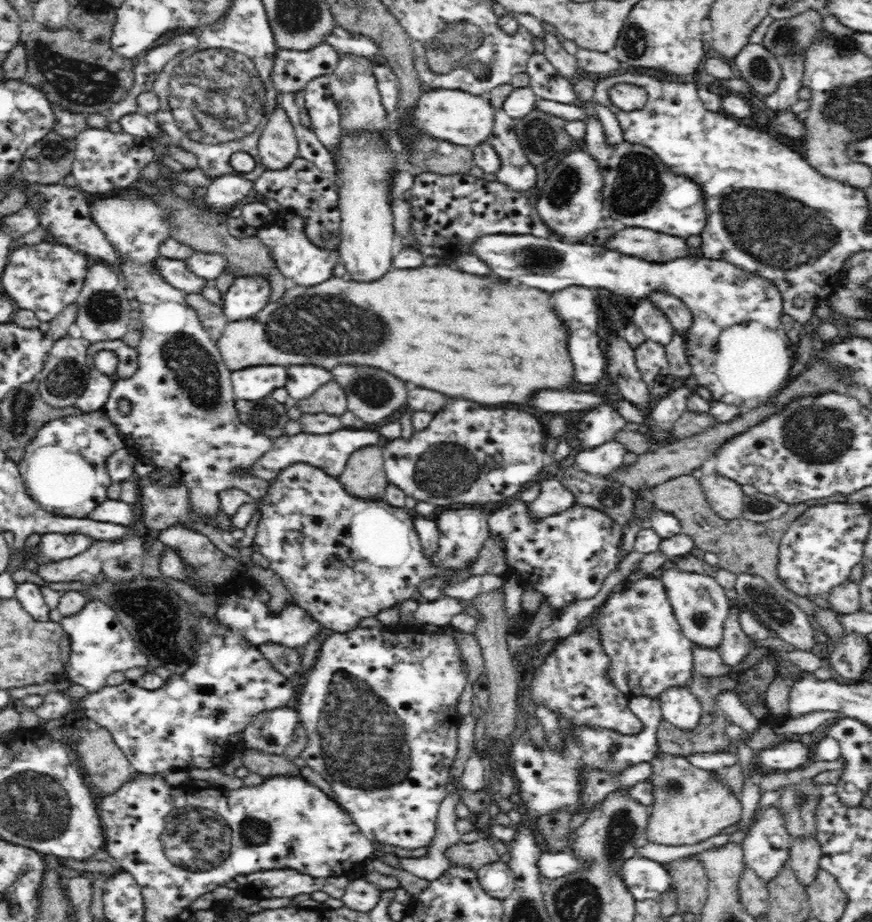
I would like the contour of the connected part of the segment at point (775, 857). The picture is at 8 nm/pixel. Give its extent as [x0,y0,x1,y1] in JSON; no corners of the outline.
[741,807,792,882]

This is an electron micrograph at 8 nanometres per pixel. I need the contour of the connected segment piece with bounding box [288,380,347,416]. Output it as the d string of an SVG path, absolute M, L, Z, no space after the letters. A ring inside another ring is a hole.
M334 380L322 384L312 396L302 400L290 400L288 405L296 404L296 408L302 413L328 413L341 416L347 410L347 398L342 392L343 388Z

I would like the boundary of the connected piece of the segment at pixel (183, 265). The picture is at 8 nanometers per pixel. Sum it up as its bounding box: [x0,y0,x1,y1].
[152,254,215,295]

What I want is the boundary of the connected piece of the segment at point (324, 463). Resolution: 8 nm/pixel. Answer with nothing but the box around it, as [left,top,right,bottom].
[252,426,384,484]

